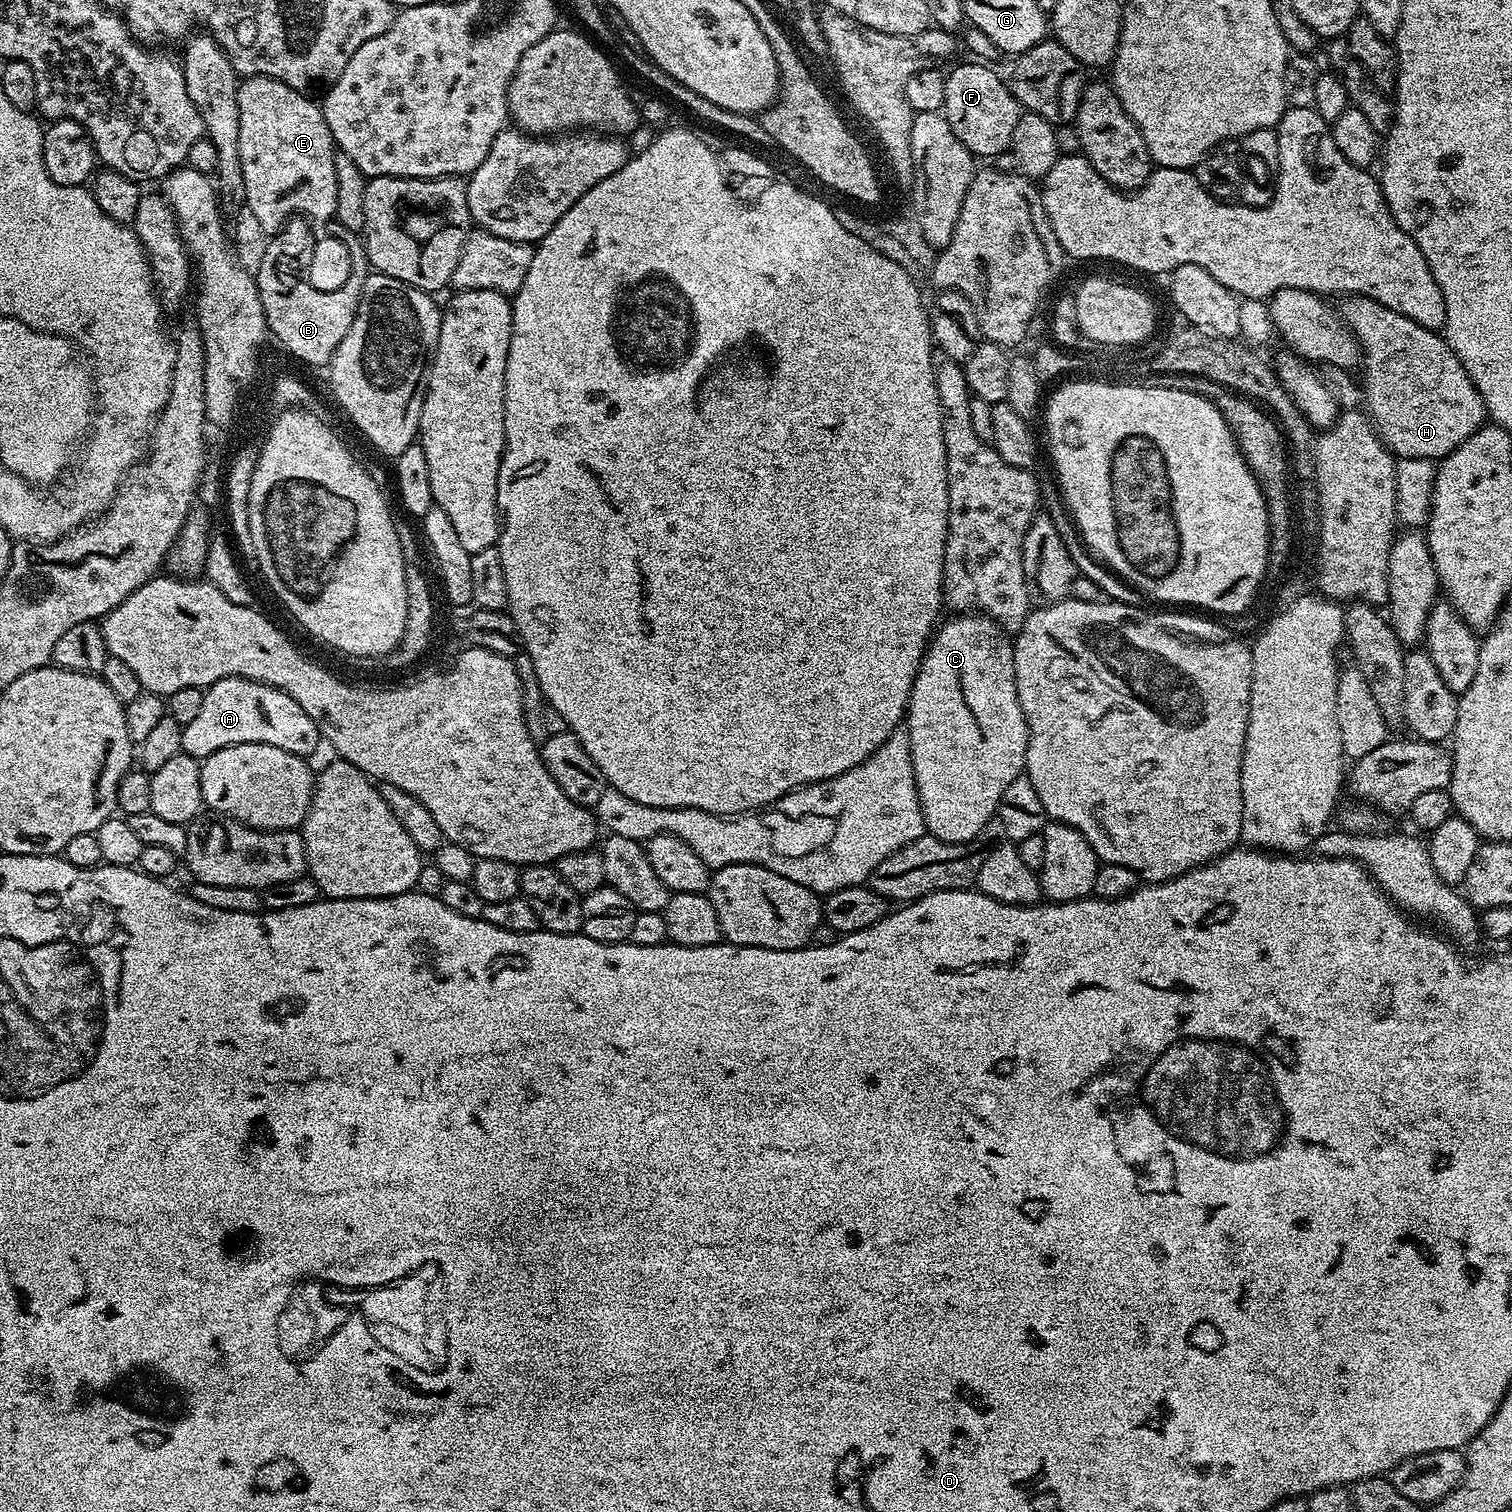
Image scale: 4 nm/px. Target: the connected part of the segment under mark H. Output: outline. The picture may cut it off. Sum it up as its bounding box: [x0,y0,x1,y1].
[1338,296,1486,462]

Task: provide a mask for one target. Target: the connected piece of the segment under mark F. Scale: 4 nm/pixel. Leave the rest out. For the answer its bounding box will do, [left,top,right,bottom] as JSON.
[942,64,1022,158]

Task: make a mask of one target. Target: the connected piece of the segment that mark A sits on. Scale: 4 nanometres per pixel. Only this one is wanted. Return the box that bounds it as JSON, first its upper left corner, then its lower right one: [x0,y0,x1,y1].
[182,676,322,758]

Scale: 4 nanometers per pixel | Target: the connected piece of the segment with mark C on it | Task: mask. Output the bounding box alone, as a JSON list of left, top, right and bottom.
[906,614,1028,844]

